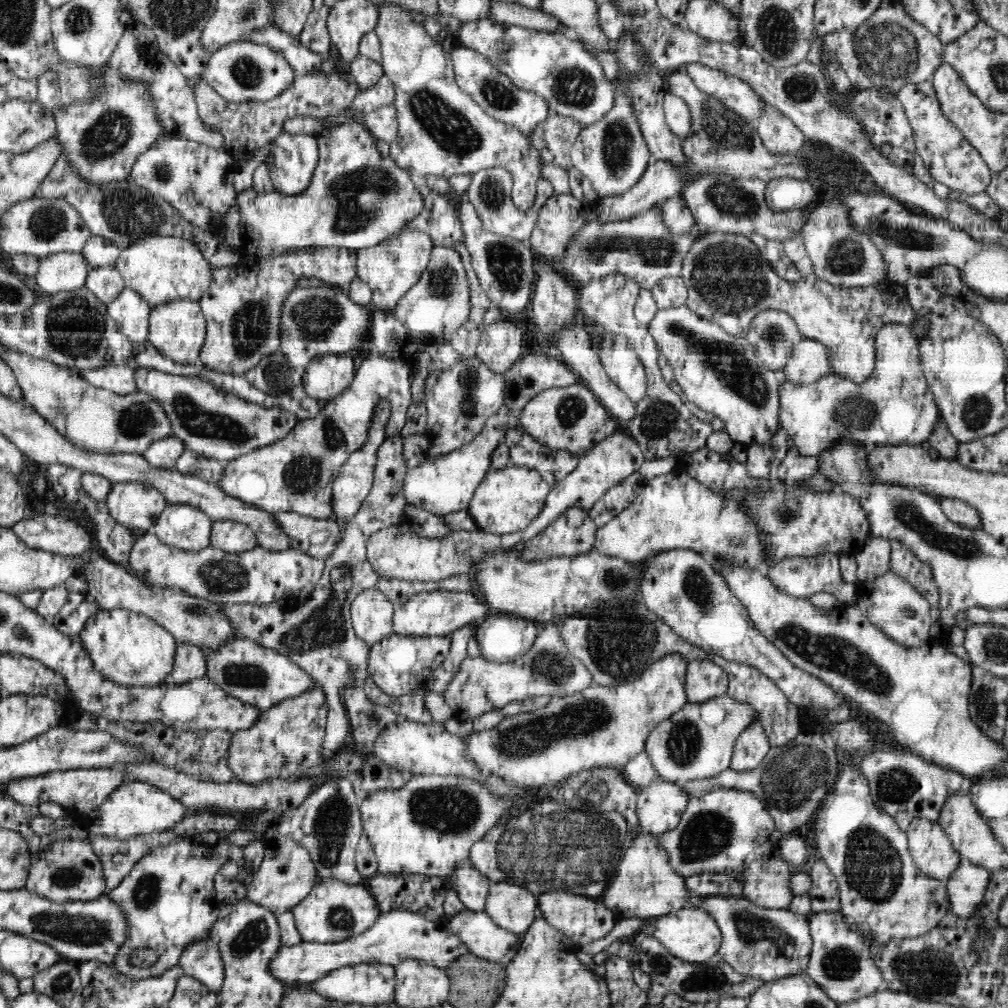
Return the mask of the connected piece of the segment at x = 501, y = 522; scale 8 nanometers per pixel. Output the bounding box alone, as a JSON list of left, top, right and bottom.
[469,464,551,535]

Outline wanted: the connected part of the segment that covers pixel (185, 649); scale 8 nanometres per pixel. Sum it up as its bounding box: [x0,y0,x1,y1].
[168,642,207,685]

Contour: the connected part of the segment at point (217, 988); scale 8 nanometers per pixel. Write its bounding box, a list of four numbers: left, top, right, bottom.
[179,932,225,995]

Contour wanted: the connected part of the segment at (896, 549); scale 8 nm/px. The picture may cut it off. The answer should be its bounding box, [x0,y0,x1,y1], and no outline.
[888,539,940,608]

